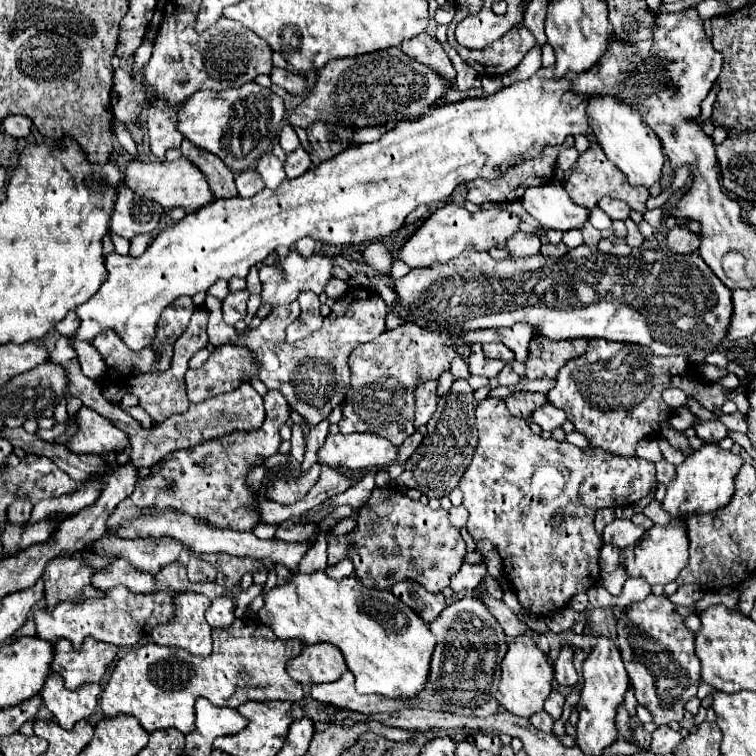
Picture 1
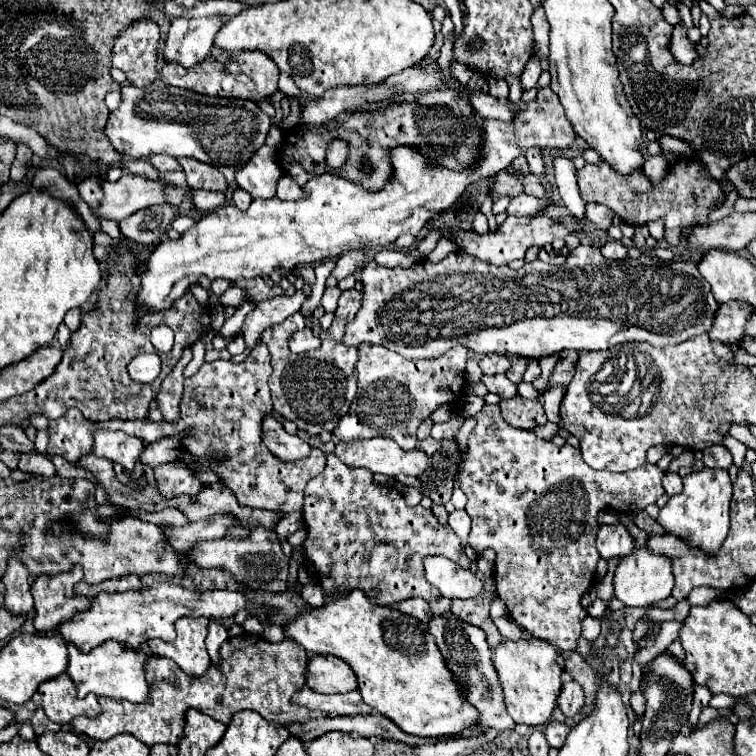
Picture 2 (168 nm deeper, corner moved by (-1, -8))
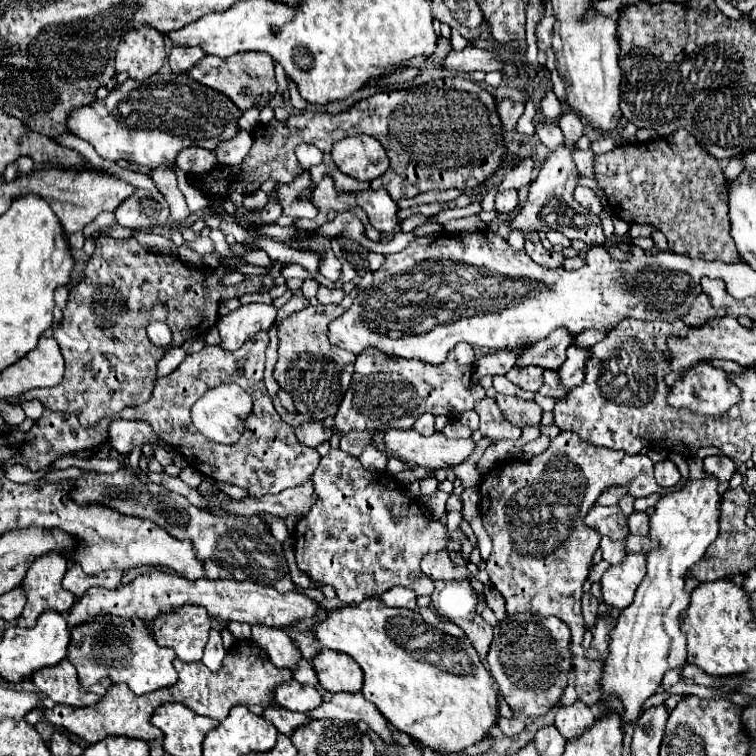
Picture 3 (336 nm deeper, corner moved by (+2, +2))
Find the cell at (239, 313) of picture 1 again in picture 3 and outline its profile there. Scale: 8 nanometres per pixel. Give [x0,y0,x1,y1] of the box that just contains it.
[239,293,271,305]

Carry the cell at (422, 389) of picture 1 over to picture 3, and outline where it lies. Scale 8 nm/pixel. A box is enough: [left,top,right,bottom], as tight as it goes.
[413,413,435,435]

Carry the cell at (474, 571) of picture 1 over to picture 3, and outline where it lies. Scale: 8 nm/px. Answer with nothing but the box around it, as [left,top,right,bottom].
[421,551,489,585]

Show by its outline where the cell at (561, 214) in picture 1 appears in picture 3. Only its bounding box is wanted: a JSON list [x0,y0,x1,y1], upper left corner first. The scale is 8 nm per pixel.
[495,189,519,213]

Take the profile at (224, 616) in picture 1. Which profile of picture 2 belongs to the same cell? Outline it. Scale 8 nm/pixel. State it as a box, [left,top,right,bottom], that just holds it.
[206,621,228,665]

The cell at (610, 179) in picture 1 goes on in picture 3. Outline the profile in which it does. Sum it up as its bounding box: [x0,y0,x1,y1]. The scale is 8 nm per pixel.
[593,129,739,261]

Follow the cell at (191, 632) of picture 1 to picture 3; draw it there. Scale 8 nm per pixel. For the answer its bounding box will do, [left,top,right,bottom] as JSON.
[151,605,211,661]

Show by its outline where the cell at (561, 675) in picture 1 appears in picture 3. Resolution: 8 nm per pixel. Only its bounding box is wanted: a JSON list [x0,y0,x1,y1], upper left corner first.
[555,701,595,739]

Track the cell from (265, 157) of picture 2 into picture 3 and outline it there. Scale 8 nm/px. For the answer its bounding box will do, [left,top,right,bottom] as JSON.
[215,131,253,165]

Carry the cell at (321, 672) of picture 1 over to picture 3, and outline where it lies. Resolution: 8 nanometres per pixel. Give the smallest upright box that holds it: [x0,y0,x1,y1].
[313,649,363,693]

